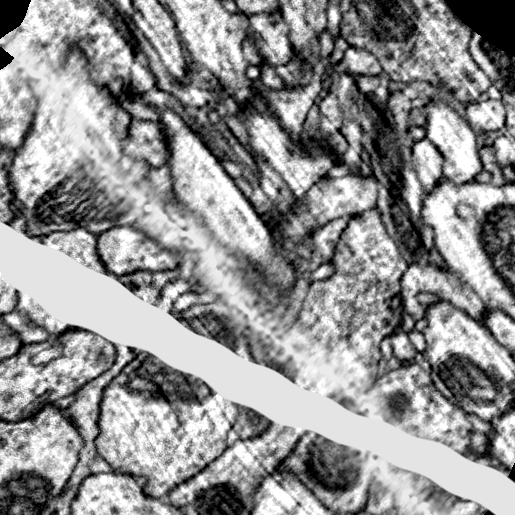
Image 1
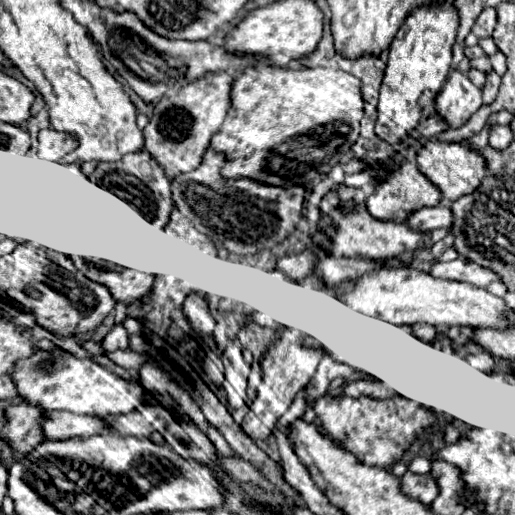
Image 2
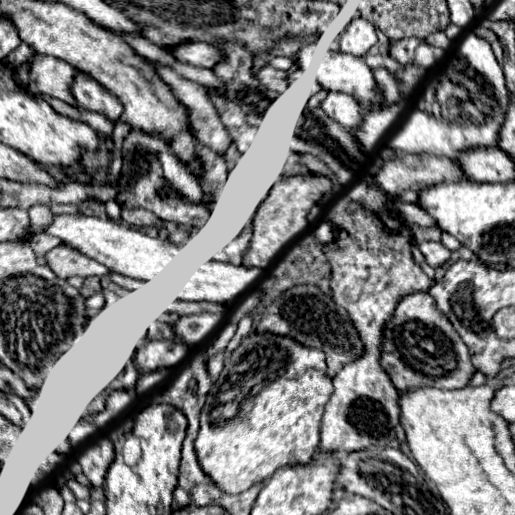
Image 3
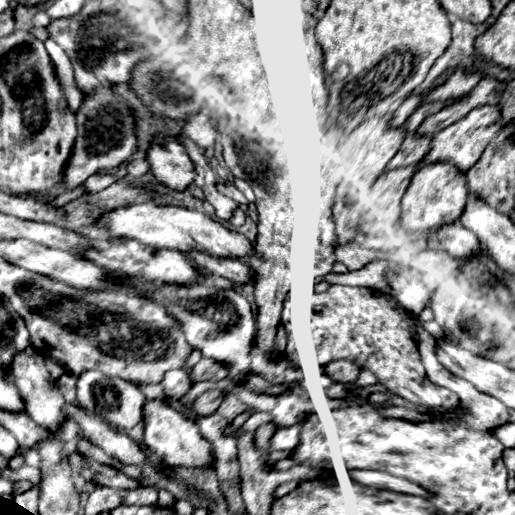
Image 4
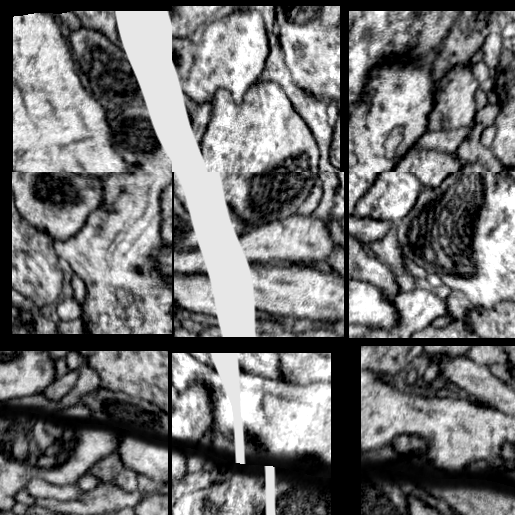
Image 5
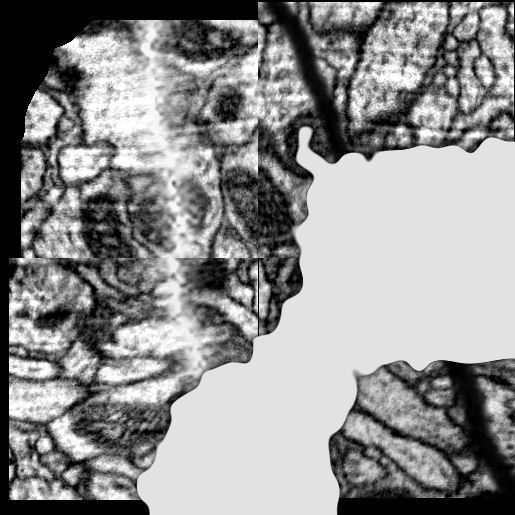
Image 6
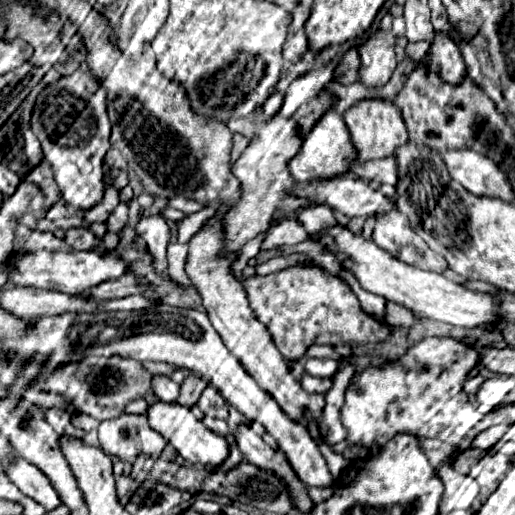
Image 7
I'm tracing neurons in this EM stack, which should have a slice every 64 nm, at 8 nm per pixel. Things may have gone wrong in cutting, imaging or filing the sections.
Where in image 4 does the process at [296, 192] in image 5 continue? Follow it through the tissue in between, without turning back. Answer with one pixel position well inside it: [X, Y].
[383, 42]

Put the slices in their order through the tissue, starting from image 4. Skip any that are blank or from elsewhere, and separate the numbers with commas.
4, 7, 6, 2, 3, 1, 5

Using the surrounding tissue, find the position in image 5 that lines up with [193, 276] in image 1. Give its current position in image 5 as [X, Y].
[326, 215]

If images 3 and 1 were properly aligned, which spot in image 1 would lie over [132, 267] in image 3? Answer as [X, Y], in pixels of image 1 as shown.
[182, 174]

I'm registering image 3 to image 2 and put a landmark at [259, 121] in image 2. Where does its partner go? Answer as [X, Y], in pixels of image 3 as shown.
[292, 412]

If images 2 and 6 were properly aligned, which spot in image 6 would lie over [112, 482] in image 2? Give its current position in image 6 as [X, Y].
[153, 415]

